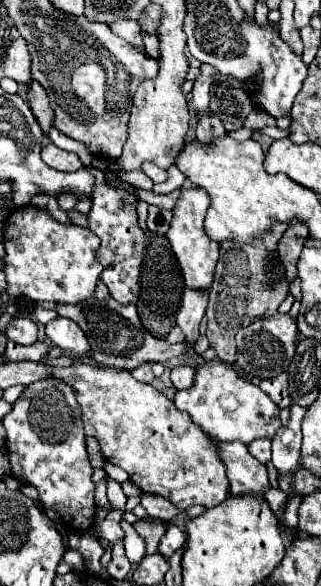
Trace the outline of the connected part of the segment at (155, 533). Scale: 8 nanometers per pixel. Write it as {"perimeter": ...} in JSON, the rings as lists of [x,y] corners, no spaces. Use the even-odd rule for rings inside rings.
{"perimeter":[[[136,521],[134,529],[146,541],[146,553],[148,555],[156,553],[158,543],[160,543],[162,535],[166,533],[166,523],[162,523],[162,521]]]}

